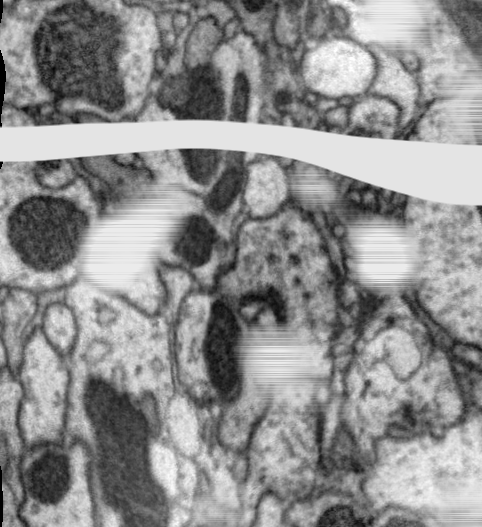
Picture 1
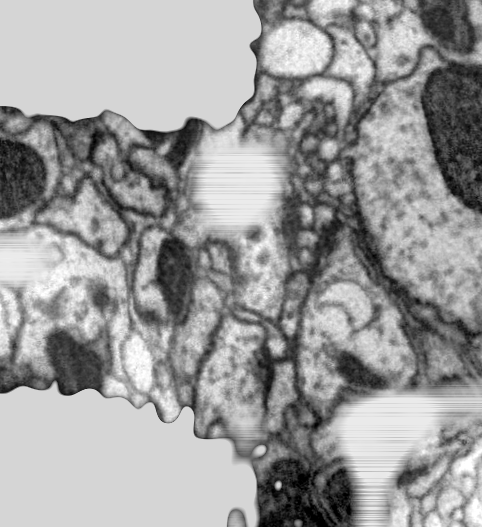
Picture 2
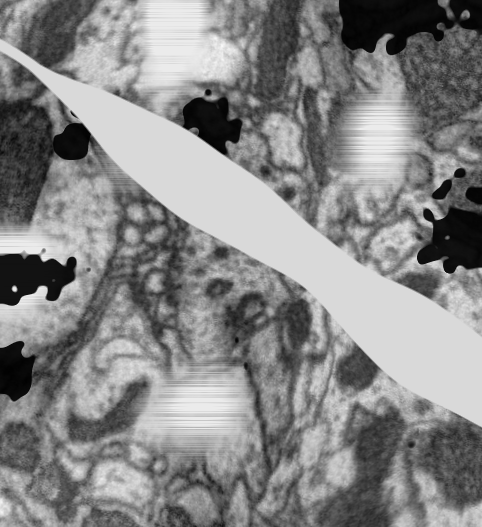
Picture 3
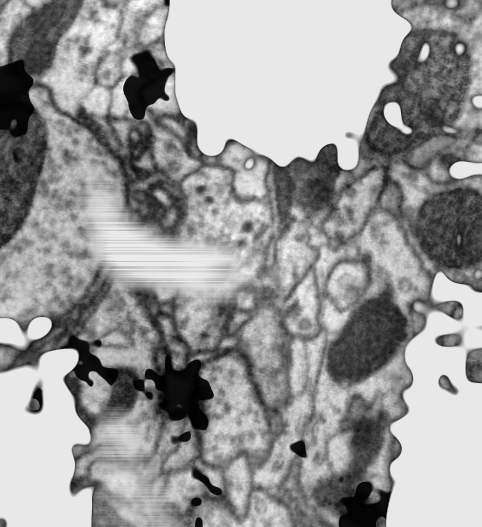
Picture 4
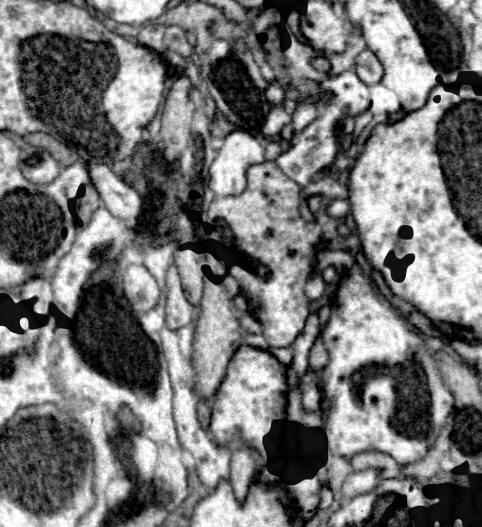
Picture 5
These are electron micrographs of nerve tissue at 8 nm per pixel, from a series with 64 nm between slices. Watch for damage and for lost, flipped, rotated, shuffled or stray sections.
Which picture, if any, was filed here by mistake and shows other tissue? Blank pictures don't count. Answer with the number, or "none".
none

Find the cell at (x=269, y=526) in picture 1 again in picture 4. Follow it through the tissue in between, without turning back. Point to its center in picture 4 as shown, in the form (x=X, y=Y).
(x=237, y=473)

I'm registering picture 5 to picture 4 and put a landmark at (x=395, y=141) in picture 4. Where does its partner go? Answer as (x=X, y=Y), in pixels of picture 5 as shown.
(x=86, y=141)

